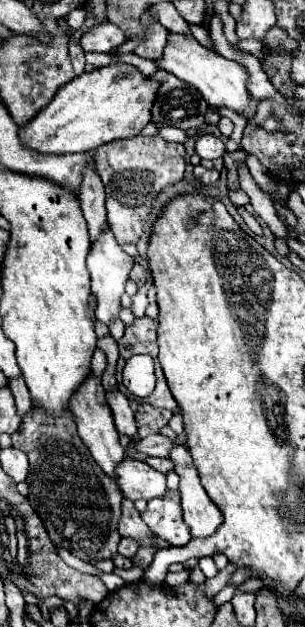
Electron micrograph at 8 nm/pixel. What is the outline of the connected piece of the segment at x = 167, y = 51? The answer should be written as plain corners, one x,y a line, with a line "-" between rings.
168,33
168,43
166,43
164,51
162,51
162,57
156,59
156,65
160,69
166,69
166,71
174,73
182,81
194,85
204,95
204,99
208,101
208,105
228,107
232,111
238,111
246,119
254,117
258,101
254,101
250,97
250,93
246,91
246,79
248,79
248,75
246,75
244,67
240,67
238,63
228,61
228,59
220,57
218,53
202,47
192,35

